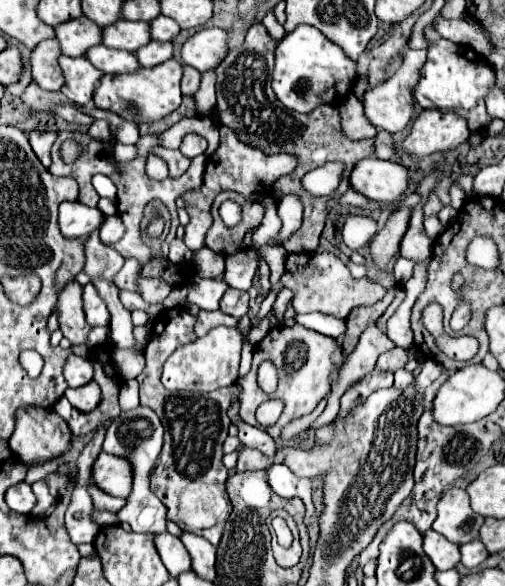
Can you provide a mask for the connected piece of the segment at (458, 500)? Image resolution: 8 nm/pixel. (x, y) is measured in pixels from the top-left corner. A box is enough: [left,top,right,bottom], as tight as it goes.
[432,487,484,545]

